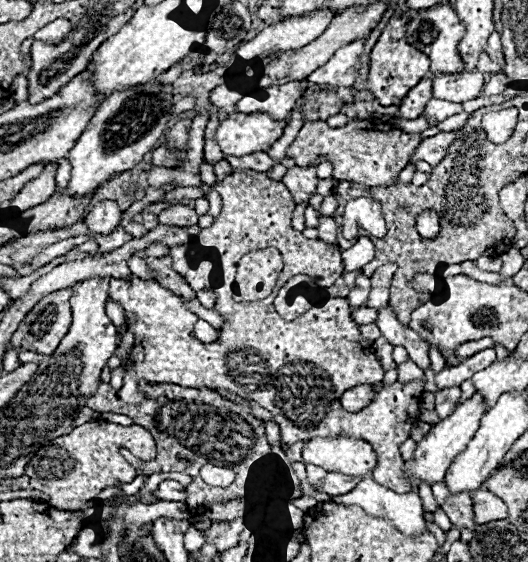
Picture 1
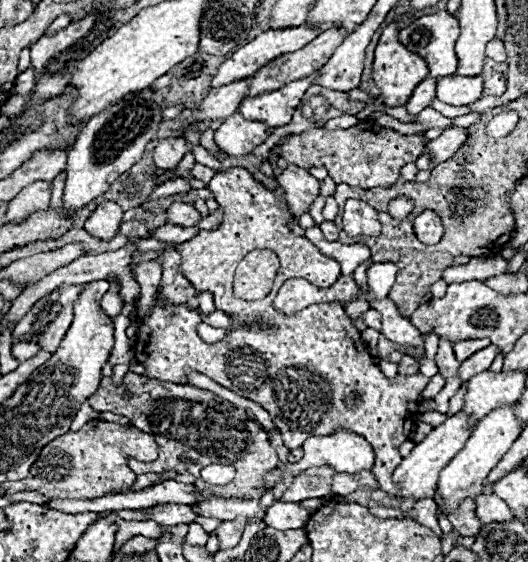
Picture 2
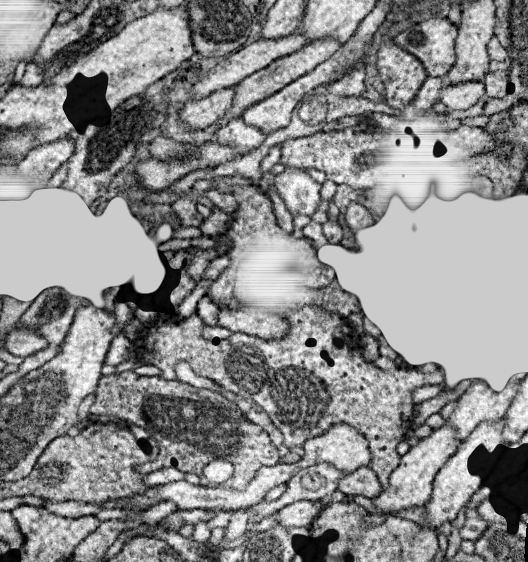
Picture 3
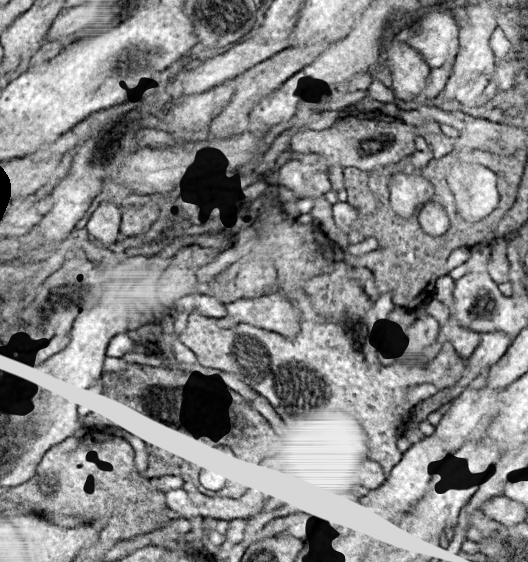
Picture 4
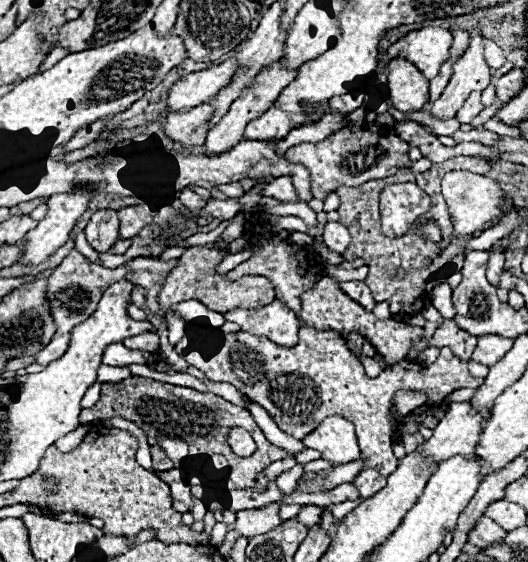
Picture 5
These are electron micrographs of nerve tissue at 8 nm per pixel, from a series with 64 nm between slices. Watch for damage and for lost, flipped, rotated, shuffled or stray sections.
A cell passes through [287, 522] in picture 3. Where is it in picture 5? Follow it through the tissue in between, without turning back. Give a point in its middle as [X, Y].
[311, 514]

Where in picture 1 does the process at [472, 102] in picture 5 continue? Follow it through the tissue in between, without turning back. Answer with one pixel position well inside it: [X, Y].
[462, 88]

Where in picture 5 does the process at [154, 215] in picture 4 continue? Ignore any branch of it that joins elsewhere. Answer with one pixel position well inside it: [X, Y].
[134, 217]

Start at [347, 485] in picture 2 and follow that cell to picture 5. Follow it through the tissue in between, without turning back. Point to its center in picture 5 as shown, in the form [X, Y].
[370, 482]

